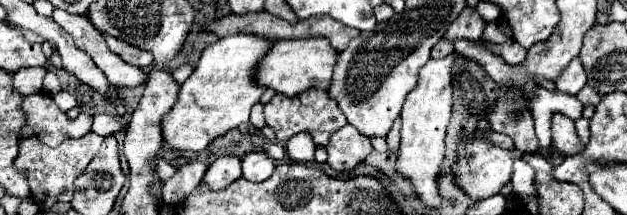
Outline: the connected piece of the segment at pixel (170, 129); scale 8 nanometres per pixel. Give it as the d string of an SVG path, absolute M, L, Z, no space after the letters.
M233 34L205 46L197 68L179 90L179 102L163 116L165 142L177 150L199 152L217 136L247 122L251 106L255 106L265 92L265 86L255 82L255 68L267 56L273 42L275 40L259 38L257 34Z

